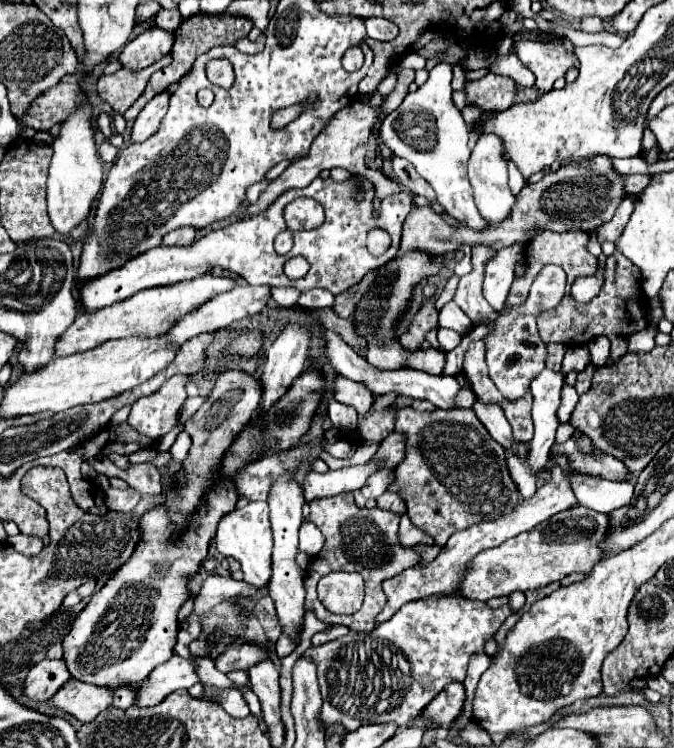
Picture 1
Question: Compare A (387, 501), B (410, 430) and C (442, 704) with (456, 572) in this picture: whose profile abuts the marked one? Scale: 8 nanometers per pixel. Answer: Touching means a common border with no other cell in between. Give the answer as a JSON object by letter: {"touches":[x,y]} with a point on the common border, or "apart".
{"A":"apart","B":{"touches":[481,522]},"C":"apart"}

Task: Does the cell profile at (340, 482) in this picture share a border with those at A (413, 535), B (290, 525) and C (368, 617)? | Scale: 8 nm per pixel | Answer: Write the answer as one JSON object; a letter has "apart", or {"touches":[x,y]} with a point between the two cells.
{"A":"apart","B":{"touches":[303,496]},"C":{"touches":[329,496]}}

